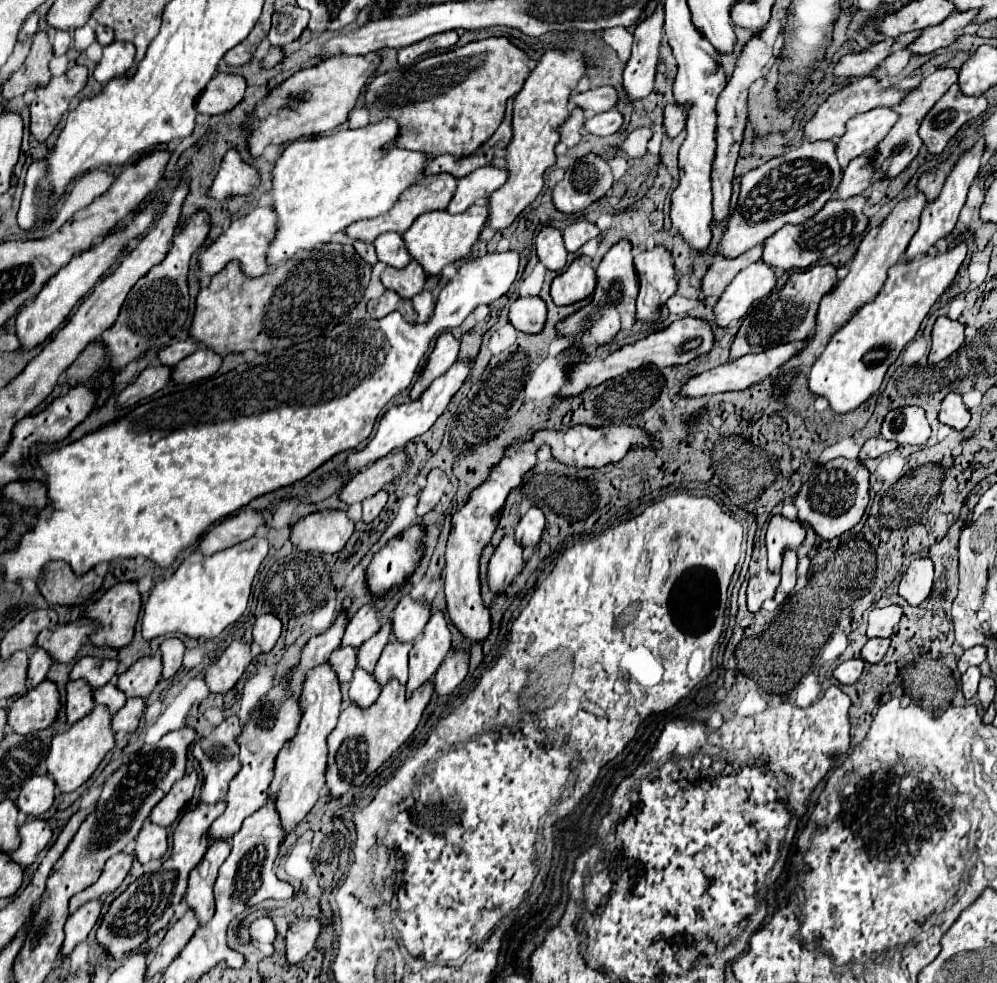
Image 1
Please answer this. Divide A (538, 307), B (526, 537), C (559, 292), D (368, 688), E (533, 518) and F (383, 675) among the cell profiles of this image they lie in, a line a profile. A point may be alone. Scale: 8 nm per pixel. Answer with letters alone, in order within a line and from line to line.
A
B E
C
D
F

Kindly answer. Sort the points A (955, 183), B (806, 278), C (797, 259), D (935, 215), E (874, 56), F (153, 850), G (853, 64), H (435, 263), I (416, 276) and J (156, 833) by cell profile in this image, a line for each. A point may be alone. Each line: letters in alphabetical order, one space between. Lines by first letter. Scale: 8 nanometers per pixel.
A D
B
C
E G
F J
H
I

